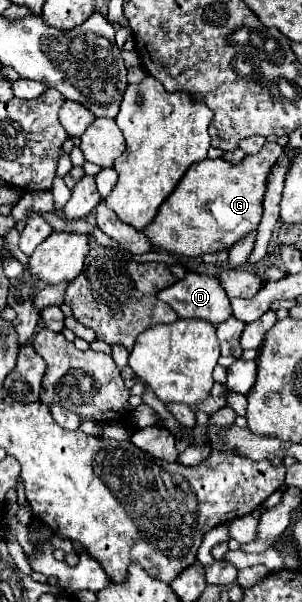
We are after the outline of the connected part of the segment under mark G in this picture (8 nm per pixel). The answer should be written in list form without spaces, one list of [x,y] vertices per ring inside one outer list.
[[[266,142],[260,152],[244,158],[240,166],[232,166],[222,158],[206,158],[192,164],[176,190],[162,202],[156,218],[142,232],[150,238],[152,246],[190,258],[230,248],[244,238],[244,234],[258,228],[266,192],[266,174],[282,152],[284,148],[280,144]]]

